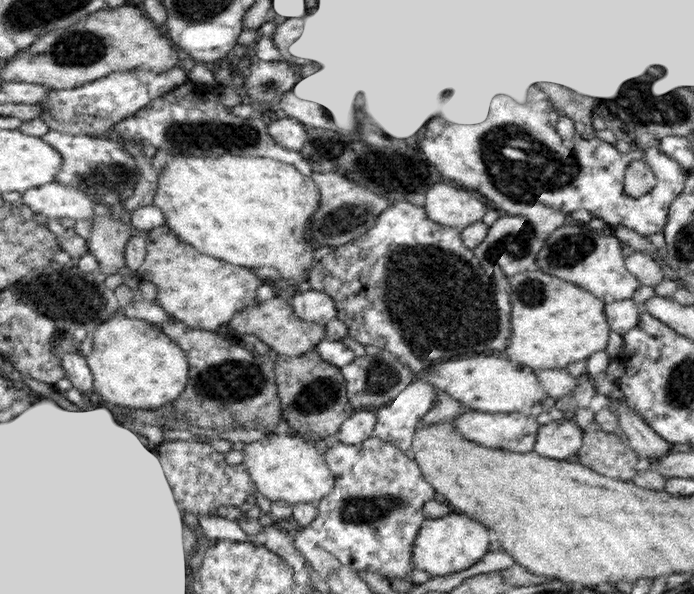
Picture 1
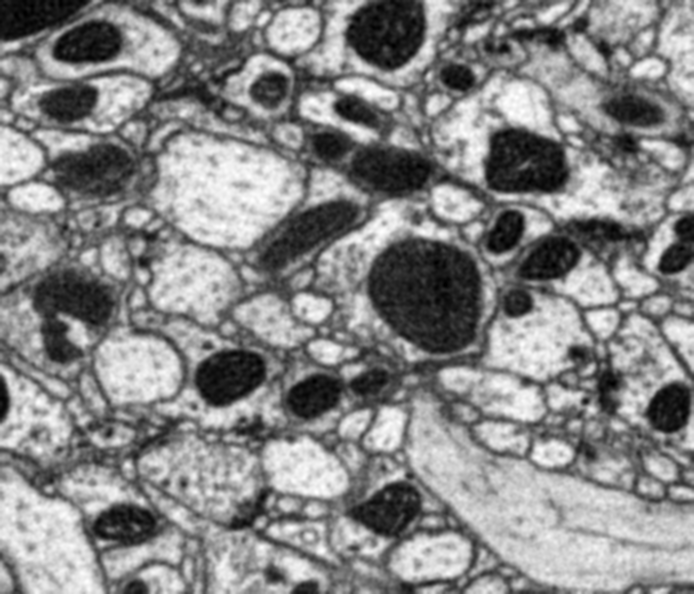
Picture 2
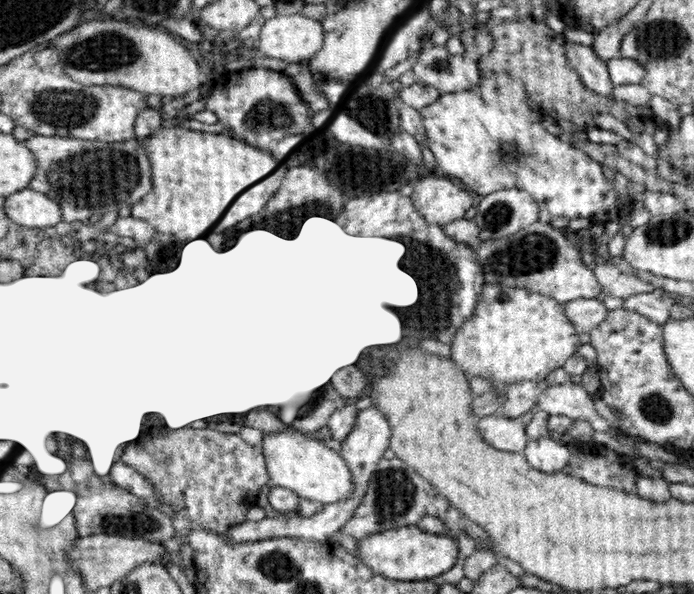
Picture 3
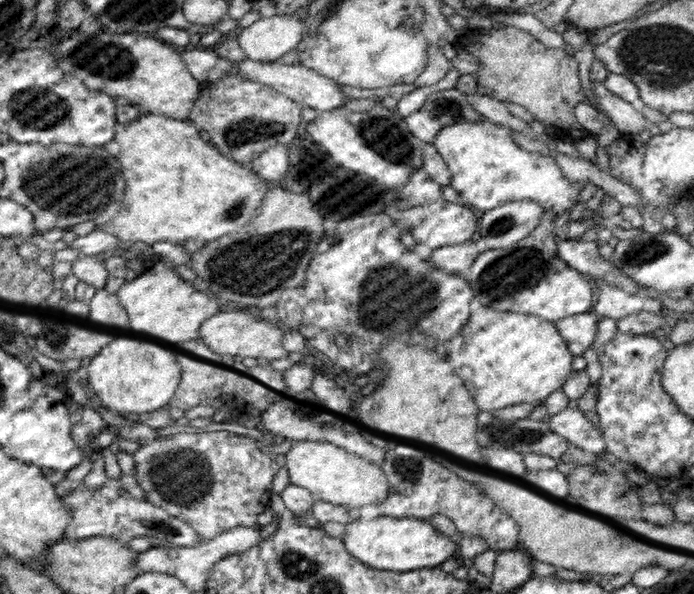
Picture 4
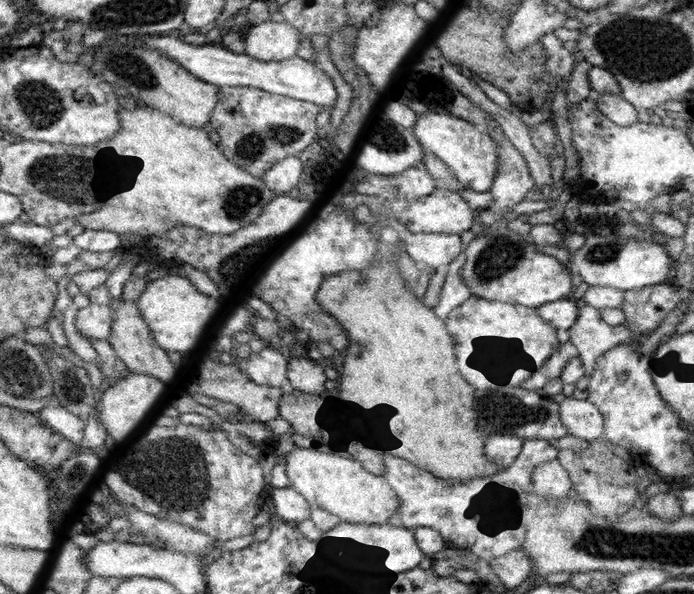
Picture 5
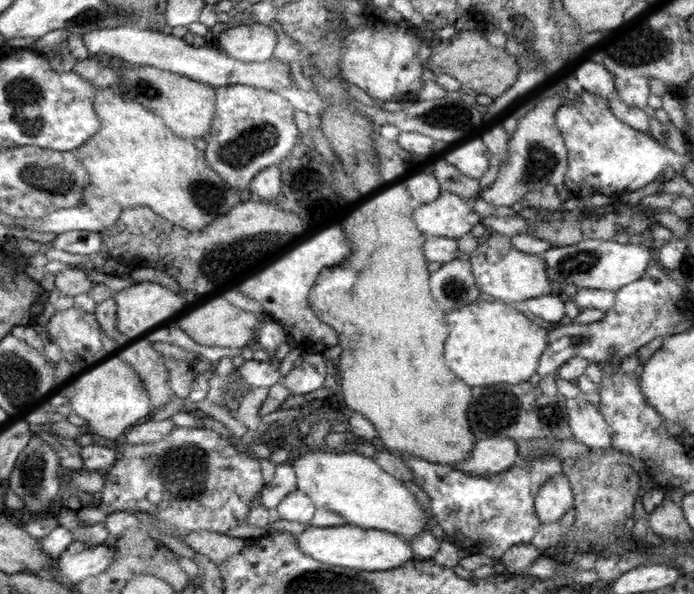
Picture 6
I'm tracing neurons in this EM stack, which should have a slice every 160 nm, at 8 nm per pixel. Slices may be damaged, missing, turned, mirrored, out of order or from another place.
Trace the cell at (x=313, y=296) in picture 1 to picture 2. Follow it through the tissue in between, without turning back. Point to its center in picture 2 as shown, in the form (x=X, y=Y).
(x=311, y=307)

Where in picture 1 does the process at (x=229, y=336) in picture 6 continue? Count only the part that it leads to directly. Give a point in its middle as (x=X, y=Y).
(x=273, y=321)

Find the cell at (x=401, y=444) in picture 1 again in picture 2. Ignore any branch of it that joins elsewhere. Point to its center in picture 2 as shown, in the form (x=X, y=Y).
(x=388, y=430)

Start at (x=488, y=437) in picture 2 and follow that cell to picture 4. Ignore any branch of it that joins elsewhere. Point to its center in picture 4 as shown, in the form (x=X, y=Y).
(x=507, y=463)

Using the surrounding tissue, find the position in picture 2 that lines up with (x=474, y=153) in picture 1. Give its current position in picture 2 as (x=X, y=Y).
(x=479, y=146)

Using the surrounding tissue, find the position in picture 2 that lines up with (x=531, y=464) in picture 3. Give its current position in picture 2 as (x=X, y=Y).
(x=536, y=469)

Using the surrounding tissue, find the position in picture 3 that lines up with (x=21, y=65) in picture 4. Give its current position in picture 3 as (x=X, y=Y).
(x=30, y=64)

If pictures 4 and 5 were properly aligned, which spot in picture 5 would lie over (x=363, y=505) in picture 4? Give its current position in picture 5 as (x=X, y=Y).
(x=352, y=511)

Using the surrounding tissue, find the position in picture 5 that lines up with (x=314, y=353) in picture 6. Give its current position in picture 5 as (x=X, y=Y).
(x=305, y=353)

